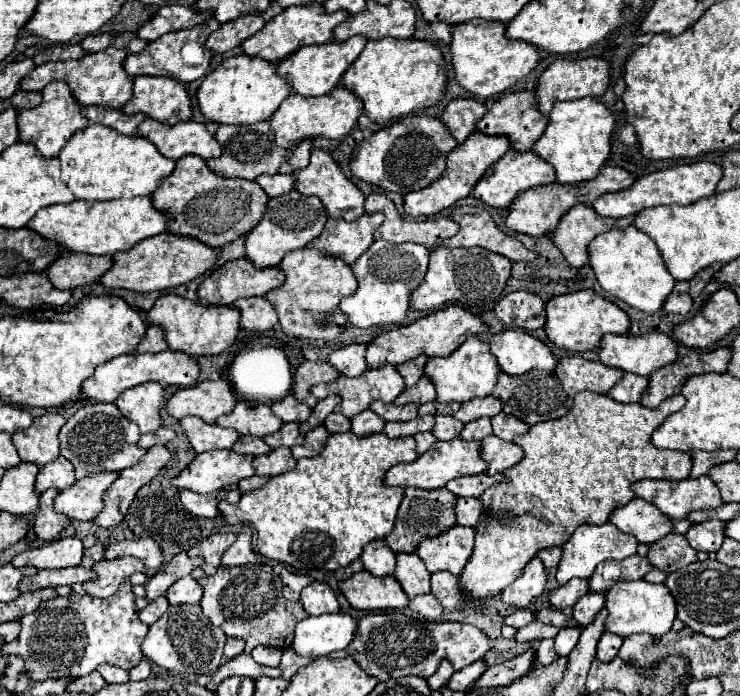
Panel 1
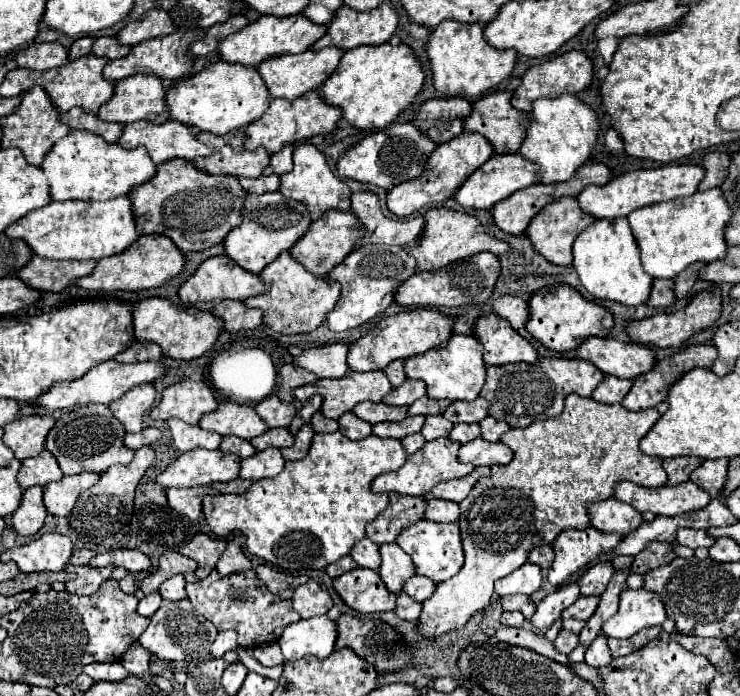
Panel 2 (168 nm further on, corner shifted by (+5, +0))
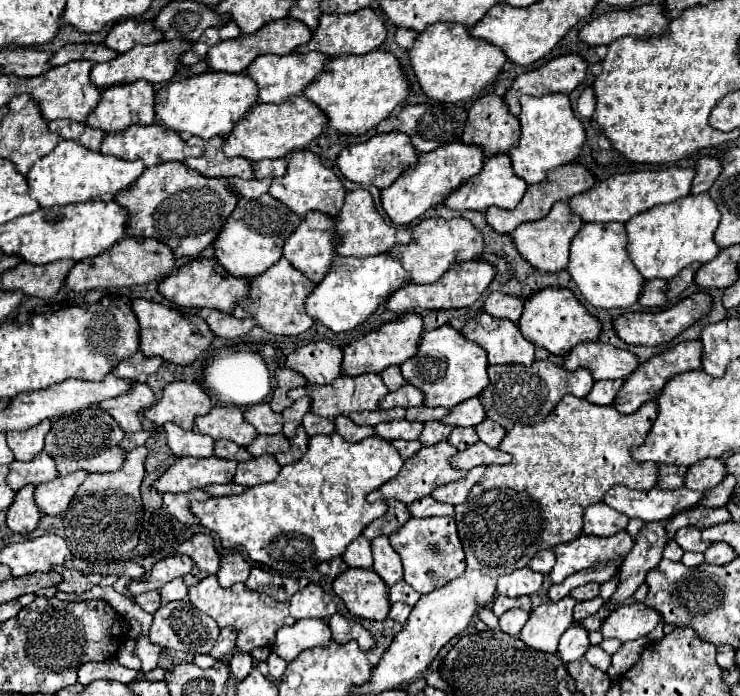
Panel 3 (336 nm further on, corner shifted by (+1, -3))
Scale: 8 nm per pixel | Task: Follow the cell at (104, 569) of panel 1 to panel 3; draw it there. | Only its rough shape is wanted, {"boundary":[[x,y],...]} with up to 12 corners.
{"boundary":[[62,568],[60,592],[84,594],[100,584],[100,574],[84,576],[78,570]]}

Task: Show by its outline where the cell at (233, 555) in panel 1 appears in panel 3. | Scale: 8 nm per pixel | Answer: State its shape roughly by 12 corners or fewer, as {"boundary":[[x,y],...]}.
{"boundary":[[240,552],[222,556],[218,582],[246,582],[252,566]]}

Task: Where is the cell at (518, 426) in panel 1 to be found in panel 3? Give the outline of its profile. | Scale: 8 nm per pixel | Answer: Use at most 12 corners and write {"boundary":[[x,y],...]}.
{"boundary":[[490,418],[476,426],[484,444],[498,448],[506,430]]}

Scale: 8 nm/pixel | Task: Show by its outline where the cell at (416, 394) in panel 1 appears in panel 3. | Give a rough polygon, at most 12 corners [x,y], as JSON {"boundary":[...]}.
{"boundary":[[412,384],[390,392],[380,408],[424,404],[424,394]]}

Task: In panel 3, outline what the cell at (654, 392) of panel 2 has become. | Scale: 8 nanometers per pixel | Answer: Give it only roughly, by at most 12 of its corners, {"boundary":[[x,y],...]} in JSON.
{"boundary":[[700,340],[640,364],[614,408],[634,414],[676,374],[702,366]]}

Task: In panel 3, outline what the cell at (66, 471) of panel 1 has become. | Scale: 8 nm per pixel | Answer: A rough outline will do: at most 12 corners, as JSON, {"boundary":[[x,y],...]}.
{"boundary":[[40,452],[30,462],[10,464],[8,486],[44,484],[58,476],[56,460]]}

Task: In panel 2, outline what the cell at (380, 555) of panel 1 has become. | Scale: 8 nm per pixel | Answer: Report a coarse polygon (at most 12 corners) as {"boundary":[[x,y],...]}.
{"boundary":[[368,537],[350,549],[358,567],[380,567],[378,545]]}

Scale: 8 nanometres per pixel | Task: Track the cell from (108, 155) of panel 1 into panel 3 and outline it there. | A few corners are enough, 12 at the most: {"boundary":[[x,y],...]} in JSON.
{"boundary":[[60,140],[28,172],[42,208],[114,200],[146,170]]}

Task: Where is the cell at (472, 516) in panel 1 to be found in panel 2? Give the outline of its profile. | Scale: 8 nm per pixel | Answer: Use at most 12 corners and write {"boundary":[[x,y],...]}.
{"boundary":[[426,497],[424,519],[452,523],[458,503]]}

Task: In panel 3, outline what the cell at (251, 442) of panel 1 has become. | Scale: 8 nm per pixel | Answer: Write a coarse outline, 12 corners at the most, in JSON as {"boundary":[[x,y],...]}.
{"boundary":[[228,440],[216,442],[214,456],[236,462],[252,458],[246,448]]}

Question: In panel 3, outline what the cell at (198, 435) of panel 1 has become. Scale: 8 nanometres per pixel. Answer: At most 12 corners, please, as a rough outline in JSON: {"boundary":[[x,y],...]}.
{"boundary":[[164,424],[176,456],[212,456],[212,438]]}

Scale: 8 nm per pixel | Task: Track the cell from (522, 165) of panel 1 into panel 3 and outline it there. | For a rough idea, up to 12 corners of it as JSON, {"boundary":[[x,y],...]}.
{"boundary":[[490,156],[446,198],[452,210],[516,208],[528,184]]}

